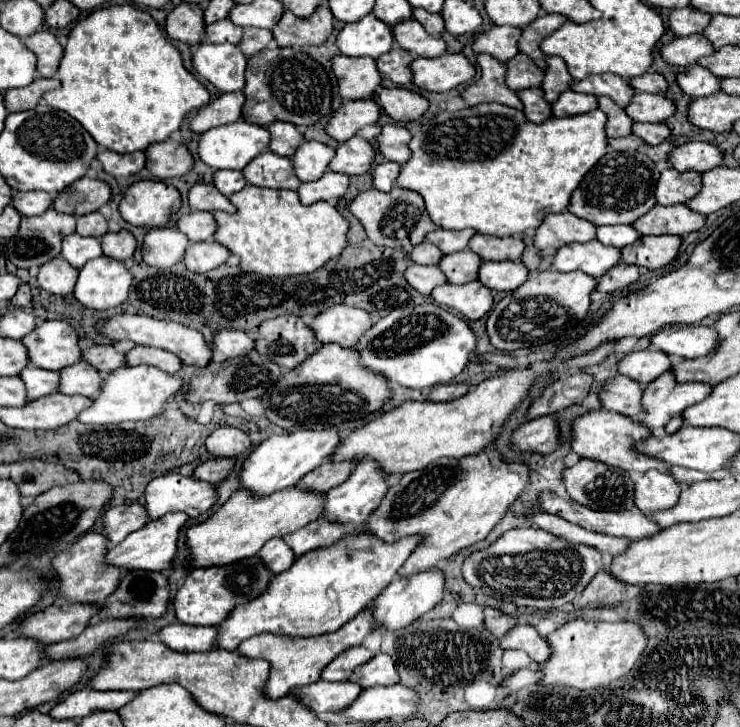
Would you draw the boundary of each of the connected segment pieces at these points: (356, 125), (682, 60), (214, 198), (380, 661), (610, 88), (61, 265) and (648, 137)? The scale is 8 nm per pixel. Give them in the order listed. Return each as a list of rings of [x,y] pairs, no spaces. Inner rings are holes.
[[[375,100],[343,102],[325,126],[327,136],[337,142],[345,142],[367,124],[375,124],[379,118],[379,106]]]
[[[691,34],[687,38],[675,38],[673,42],[661,46],[659,52],[661,52],[661,58],[671,66],[689,66],[689,64],[695,64],[697,58],[709,56],[715,50],[709,44],[709,40],[705,40],[705,36]]]
[[[195,184],[189,190],[187,200],[189,200],[191,210],[205,210],[205,212],[225,210],[225,212],[235,212],[235,208],[231,206],[229,198],[223,196],[221,192],[217,192],[217,188],[213,188],[213,184]]]
[[[377,654],[373,660],[369,660],[369,664],[357,668],[357,672],[353,674],[353,682],[361,684],[363,688],[393,686],[399,682],[399,674],[389,654]]]
[[[591,74],[583,80],[573,82],[571,90],[593,96],[609,96],[621,108],[625,108],[633,96],[633,88],[629,88],[627,80],[613,74]]]
[[[61,256],[45,262],[37,274],[39,286],[49,294],[59,294],[59,296],[69,294],[75,286],[75,280],[77,280],[77,270],[73,270],[71,264],[65,262]]]
[[[633,124],[633,134],[639,136],[645,144],[659,144],[669,136],[669,128],[665,124]]]

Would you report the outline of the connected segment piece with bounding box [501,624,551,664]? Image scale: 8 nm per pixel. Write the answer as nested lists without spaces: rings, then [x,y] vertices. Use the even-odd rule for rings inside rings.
[[[517,624],[511,628],[511,632],[501,638],[501,648],[503,654],[507,648],[519,648],[521,652],[527,652],[537,664],[543,664],[551,656],[549,642],[531,624]]]

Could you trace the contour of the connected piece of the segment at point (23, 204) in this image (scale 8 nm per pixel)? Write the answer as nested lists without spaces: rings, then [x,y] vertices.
[[[13,192],[13,206],[21,216],[37,216],[51,206],[53,198],[47,192]]]

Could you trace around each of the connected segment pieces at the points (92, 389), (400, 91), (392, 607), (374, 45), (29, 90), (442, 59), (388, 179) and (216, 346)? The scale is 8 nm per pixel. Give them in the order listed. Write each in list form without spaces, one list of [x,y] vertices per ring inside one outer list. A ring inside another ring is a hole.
[[[83,360],[79,364],[71,364],[63,370],[59,370],[59,386],[57,390],[61,394],[81,394],[81,396],[97,396],[101,388],[101,374],[85,364]]]
[[[381,88],[377,100],[383,112],[397,122],[417,120],[429,108],[429,102],[421,94],[411,92],[407,88]]]
[[[441,568],[423,570],[413,576],[399,576],[393,580],[393,584],[389,584],[389,590],[381,592],[381,596],[373,602],[373,610],[381,620],[381,628],[397,630],[415,622],[419,616],[429,612],[429,608],[435,608],[441,602],[443,592],[445,592],[445,574],[441,572]]]
[[[367,14],[357,22],[345,24],[339,30],[335,44],[345,56],[379,58],[391,50],[393,36],[387,24],[377,20],[373,14]]]
[[[37,78],[25,88],[11,88],[9,92],[5,92],[5,108],[9,112],[21,112],[21,110],[35,108],[37,100],[53,88],[59,88],[59,80],[55,78]]]
[[[463,54],[415,58],[409,68],[413,72],[413,84],[429,92],[447,92],[475,76],[475,66]]]
[[[383,162],[379,166],[375,166],[371,170],[371,178],[373,178],[373,188],[381,190],[381,192],[389,192],[393,188],[393,182],[397,178],[399,172],[399,164],[397,162]]]
[[[219,330],[213,334],[211,350],[223,358],[239,358],[253,350],[253,338],[239,330]]]

